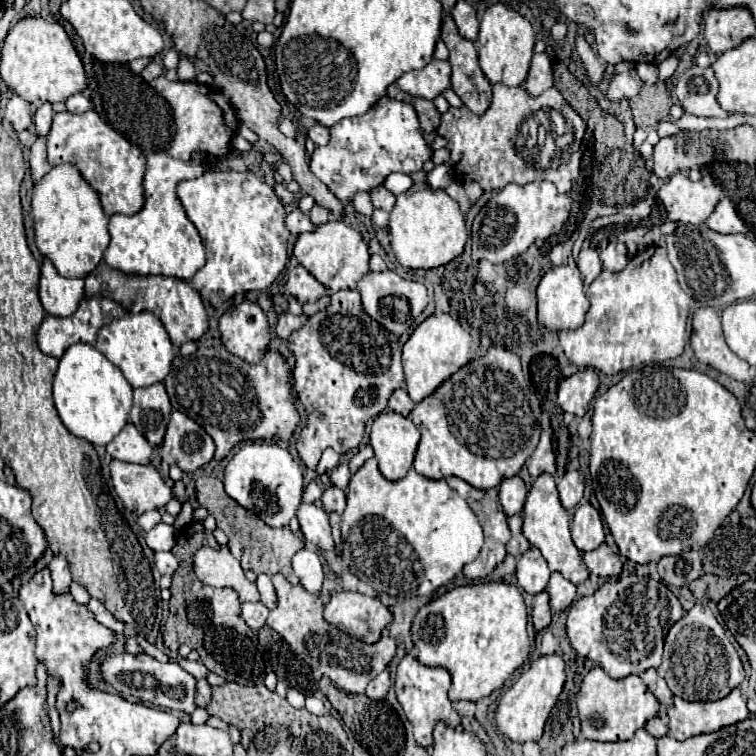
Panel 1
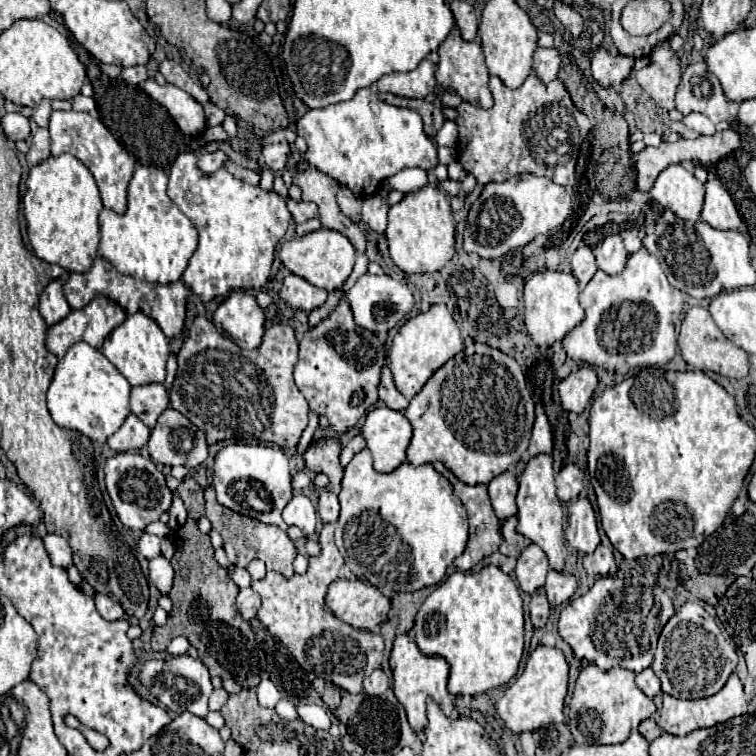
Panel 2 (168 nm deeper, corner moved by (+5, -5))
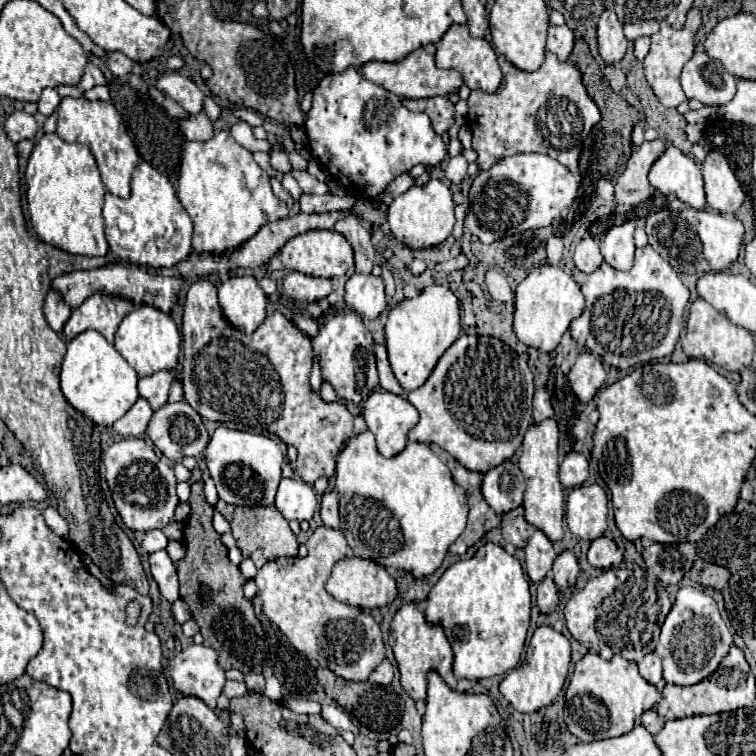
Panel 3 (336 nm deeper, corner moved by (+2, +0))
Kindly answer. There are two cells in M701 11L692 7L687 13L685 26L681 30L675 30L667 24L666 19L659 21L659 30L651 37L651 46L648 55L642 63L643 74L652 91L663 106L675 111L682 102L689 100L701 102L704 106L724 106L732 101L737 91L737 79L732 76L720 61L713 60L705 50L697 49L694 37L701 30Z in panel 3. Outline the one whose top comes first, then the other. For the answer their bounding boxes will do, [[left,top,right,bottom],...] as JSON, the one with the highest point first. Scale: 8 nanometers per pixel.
[[642,7,701,111],[680,49,737,106]]

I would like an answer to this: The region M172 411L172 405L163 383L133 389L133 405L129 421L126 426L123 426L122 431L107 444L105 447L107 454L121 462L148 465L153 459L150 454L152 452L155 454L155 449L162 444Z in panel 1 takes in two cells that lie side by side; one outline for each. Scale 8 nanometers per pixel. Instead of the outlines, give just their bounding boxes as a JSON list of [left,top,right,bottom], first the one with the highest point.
[[129,383,173,449],[105,421,155,465]]

